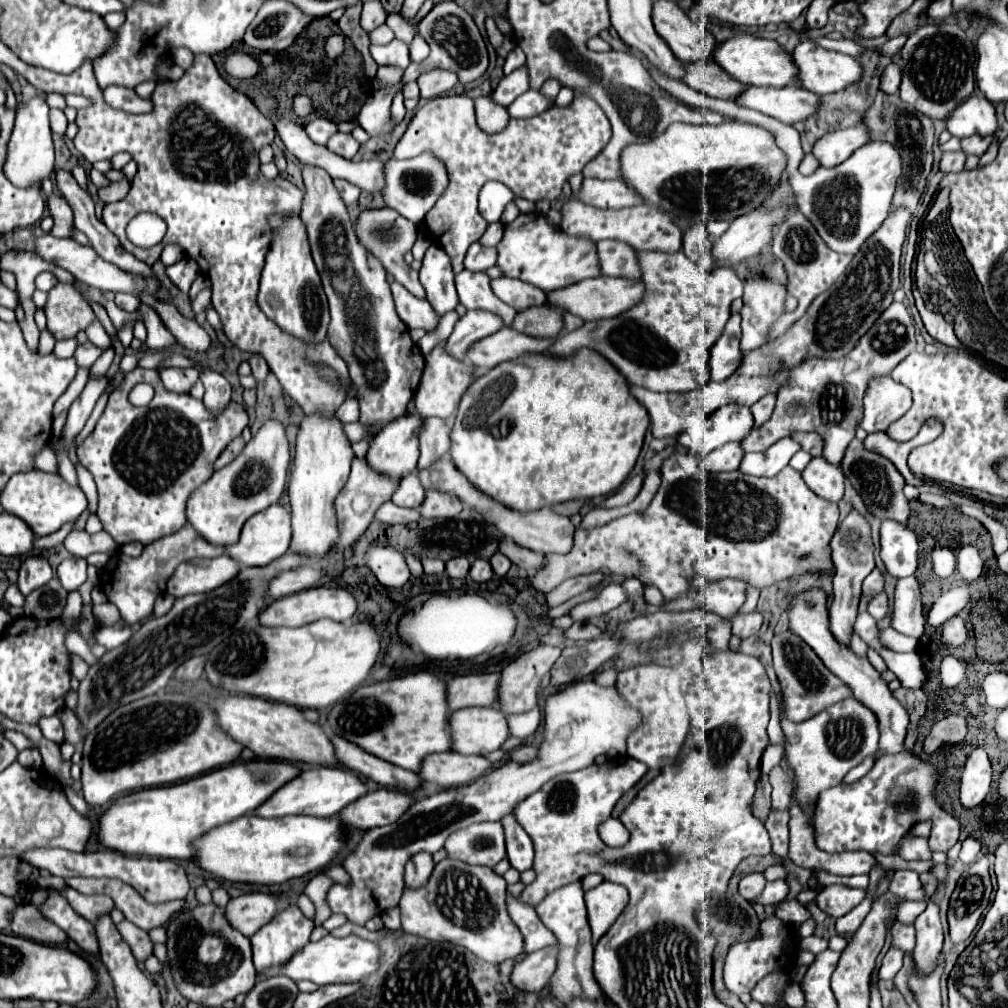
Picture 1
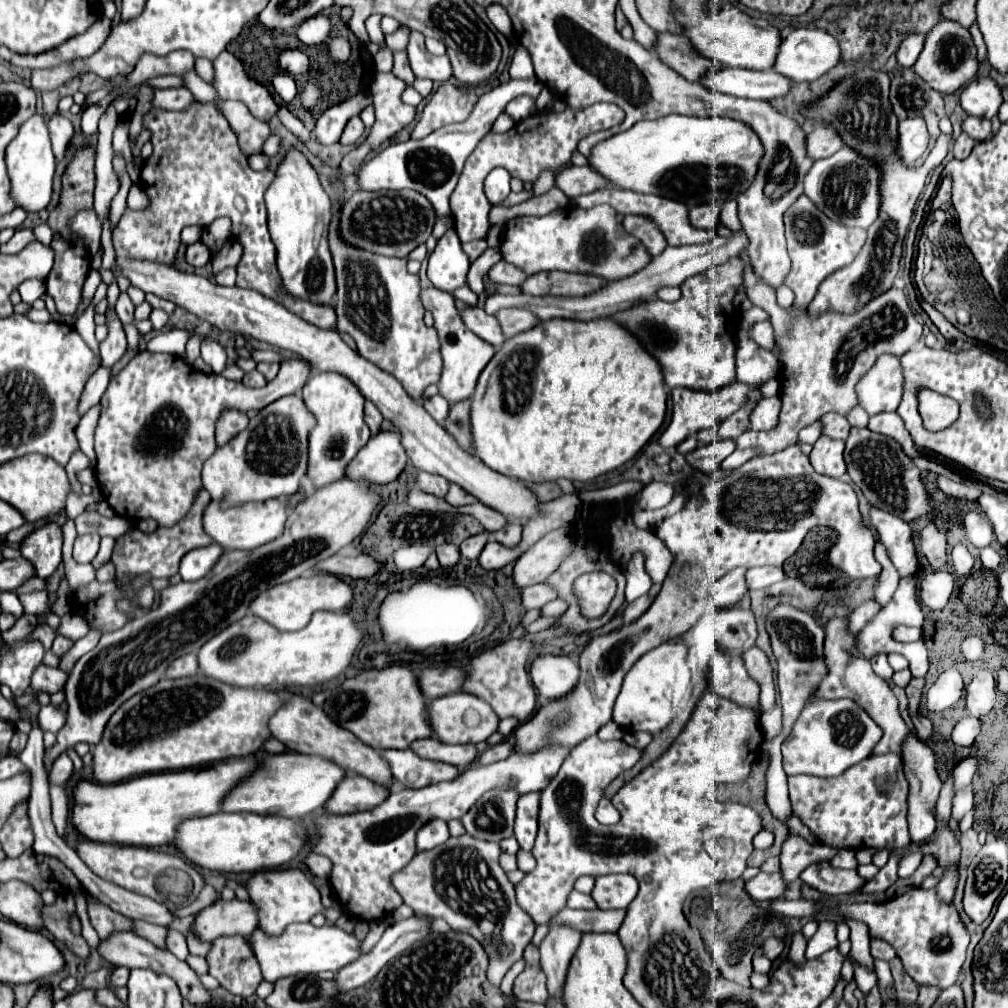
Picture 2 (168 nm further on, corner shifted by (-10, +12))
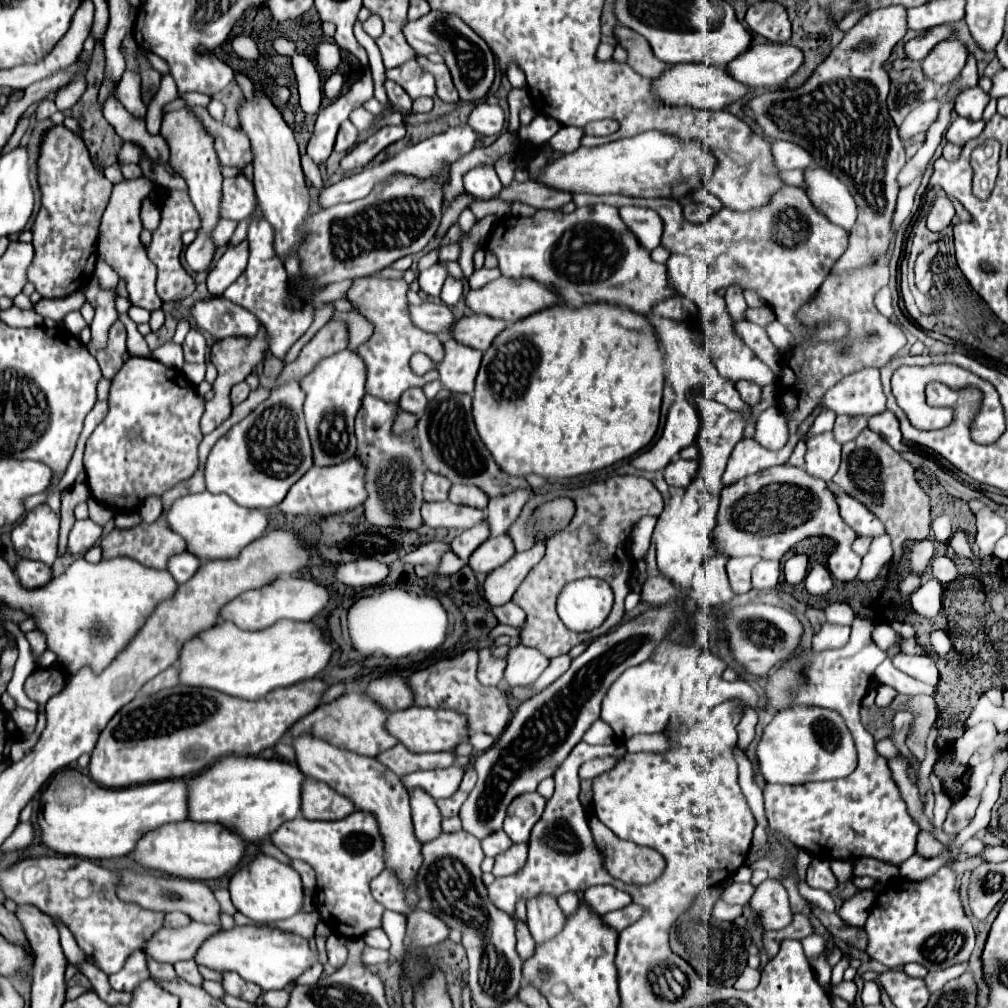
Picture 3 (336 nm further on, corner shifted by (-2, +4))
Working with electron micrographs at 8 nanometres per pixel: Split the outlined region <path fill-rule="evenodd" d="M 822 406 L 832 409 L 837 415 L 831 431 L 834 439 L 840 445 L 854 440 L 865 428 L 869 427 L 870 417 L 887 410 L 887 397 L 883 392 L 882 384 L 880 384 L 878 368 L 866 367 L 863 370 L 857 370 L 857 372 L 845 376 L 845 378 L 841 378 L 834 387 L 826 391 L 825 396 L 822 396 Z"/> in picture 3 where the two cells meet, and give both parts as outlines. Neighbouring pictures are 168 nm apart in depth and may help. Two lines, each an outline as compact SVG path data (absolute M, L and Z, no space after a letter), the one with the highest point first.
M866 367L841 378L822 396L822 406L836 415L875 416L887 410L887 397L880 384L878 368Z
M837 415L831 432L833 432L834 439L840 445L844 445L846 442L854 440L865 428L869 427L868 422L867 416Z

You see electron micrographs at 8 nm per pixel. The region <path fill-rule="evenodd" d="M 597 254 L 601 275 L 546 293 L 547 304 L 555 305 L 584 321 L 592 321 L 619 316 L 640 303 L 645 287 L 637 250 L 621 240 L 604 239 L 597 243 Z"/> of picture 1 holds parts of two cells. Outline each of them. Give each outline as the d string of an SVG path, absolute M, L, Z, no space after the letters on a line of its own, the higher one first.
M604 239L597 243L601 275L642 281L637 250L621 240Z
M600 275L587 280L581 280L577 284L571 284L566 288L546 293L547 304L555 305L584 321L603 320L613 318L633 308L640 303L644 296L643 281L627 280L606 275Z

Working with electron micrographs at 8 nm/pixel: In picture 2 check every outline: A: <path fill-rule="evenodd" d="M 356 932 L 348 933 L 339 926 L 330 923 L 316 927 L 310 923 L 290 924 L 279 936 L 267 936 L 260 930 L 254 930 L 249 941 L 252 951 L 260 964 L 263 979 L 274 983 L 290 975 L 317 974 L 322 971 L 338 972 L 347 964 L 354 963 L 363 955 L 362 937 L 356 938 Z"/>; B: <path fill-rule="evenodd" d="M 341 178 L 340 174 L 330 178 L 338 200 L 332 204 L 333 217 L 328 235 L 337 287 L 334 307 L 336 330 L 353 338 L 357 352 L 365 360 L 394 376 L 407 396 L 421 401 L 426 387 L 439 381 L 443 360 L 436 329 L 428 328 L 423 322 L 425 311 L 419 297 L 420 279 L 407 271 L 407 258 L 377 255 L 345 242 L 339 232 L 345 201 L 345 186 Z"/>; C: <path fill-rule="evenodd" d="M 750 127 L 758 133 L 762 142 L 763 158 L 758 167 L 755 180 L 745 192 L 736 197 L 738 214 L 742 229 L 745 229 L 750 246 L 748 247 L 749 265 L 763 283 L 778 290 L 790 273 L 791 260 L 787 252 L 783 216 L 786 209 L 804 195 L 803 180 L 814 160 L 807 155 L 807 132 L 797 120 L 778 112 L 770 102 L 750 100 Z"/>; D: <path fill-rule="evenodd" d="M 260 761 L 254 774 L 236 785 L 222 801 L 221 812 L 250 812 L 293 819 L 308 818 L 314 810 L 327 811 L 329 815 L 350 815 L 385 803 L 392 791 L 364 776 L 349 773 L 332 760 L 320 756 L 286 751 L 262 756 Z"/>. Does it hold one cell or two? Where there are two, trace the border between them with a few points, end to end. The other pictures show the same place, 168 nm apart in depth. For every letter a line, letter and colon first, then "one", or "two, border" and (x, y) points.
A: one
B: one
C: one
D: two, border (348, 772), (325, 802), (324, 810)

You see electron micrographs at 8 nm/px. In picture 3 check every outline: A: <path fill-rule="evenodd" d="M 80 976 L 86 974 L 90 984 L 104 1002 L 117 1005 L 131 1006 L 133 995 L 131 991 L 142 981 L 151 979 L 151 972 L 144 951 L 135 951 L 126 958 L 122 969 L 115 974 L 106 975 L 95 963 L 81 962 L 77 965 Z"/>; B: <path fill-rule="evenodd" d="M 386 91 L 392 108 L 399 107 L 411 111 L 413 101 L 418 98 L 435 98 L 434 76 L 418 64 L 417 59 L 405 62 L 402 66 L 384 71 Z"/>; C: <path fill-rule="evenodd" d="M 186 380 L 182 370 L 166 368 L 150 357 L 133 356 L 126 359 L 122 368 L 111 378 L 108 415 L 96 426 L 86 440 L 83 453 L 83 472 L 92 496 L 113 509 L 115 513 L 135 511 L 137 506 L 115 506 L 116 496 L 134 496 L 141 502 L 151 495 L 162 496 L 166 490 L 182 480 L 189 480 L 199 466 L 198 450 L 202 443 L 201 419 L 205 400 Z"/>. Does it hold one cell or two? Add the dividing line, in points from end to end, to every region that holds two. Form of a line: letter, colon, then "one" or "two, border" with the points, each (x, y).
A: two, border (108, 975), (108, 983), (114, 989), (130, 992)
B: two, border (385, 80), (392, 79), (395, 81), (413, 100)
C: one

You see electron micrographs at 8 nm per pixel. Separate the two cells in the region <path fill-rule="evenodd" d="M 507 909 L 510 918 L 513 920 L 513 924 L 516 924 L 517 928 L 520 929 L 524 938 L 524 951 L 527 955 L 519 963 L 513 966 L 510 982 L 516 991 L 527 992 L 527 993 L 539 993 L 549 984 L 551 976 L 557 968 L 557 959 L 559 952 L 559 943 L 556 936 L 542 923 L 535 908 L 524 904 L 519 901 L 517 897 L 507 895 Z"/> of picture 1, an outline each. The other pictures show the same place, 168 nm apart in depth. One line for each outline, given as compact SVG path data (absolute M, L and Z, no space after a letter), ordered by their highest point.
M509 894L506 902L508 914L524 938L524 951L526 953L537 952L547 946L559 945L556 936L542 923L535 908Z
M559 945L527 953L524 959L513 966L510 982L516 991L539 993L549 984L557 968Z

